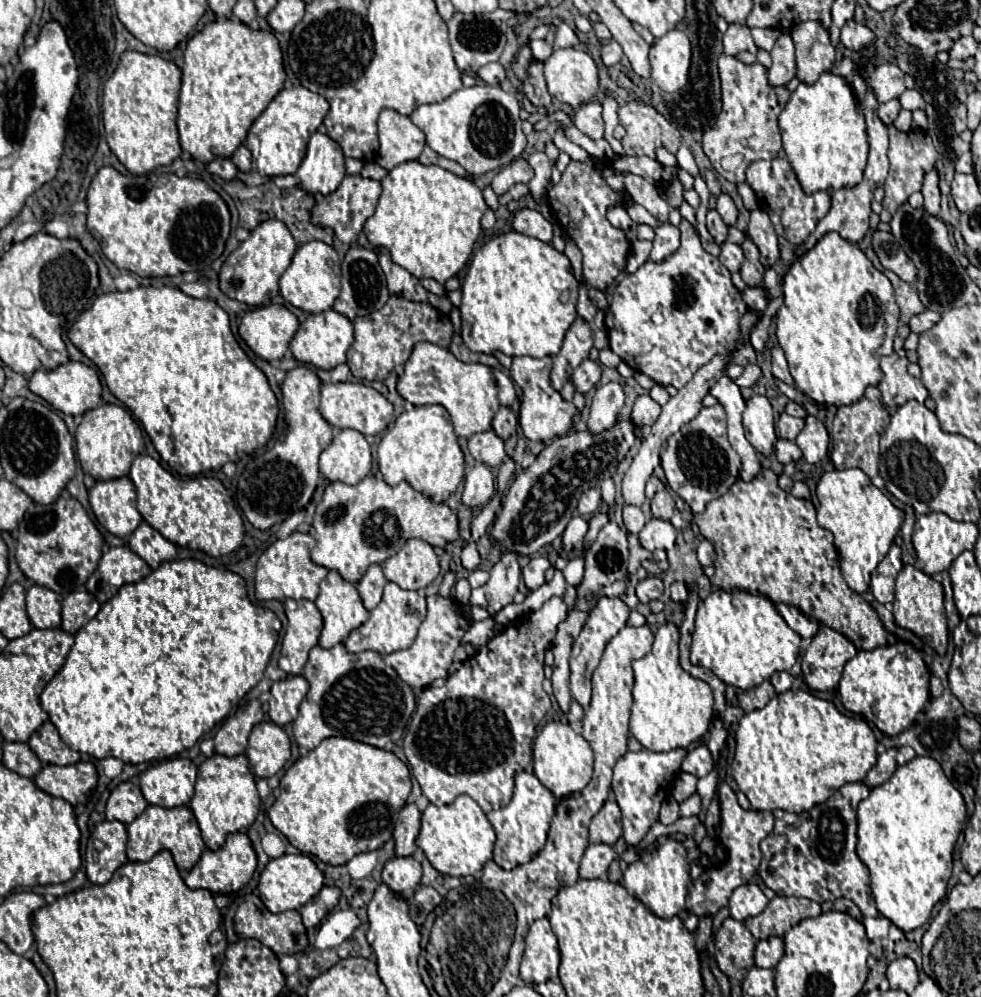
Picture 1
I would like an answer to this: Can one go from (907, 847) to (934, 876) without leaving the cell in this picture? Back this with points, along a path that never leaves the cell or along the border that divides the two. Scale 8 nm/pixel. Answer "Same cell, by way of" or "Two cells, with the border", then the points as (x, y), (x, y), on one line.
Same cell, by way of (913, 869)

